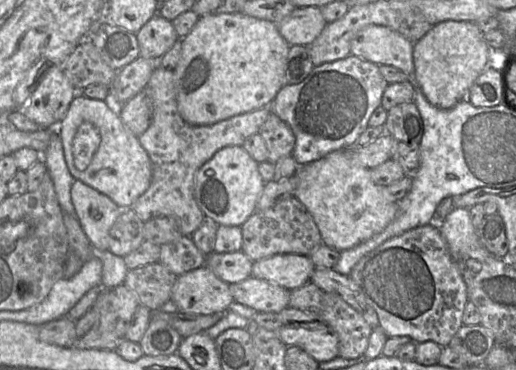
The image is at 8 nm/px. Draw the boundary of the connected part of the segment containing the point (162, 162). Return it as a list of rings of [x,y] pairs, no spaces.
[[[157,67],[145,90],[151,99],[152,122],[149,128],[138,136],[138,140],[150,158],[152,179],[149,188],[130,209],[144,222],[156,217],[172,219],[182,235],[191,236],[205,219],[194,198],[196,172],[220,149],[242,146],[247,138],[259,133],[271,110],[263,107],[211,125],[198,126],[186,122],[179,113],[175,98],[174,71]]]

